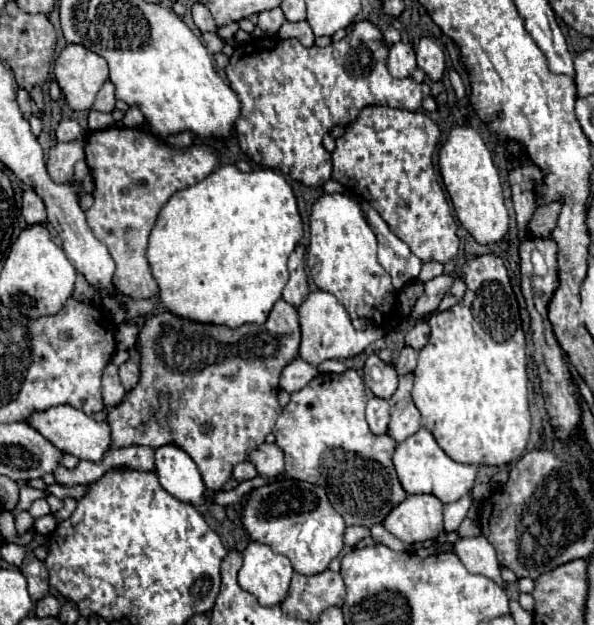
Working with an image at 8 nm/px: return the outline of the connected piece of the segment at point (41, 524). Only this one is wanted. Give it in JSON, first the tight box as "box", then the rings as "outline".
{"box":[33,515,57,535],"outline":[[[53,515],[39,517],[39,519],[35,519],[35,525],[33,525],[33,529],[35,529],[37,533],[43,533],[43,535],[53,535],[53,529],[55,529],[55,527],[57,527],[57,521],[55,521]]]}

